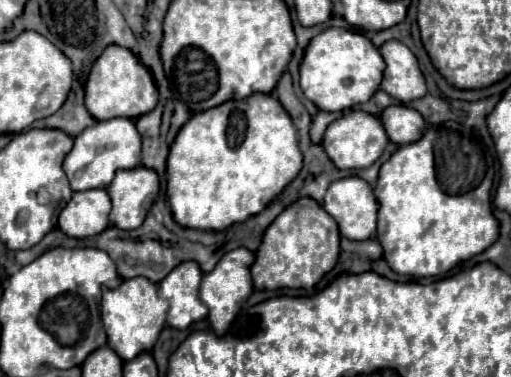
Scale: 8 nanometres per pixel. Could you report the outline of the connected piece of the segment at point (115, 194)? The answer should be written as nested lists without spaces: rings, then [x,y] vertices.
[[[145,166],[119,170],[107,192],[113,202],[113,210],[109,214],[111,224],[121,230],[133,230],[143,224],[153,200],[157,198],[159,178],[155,170]]]

